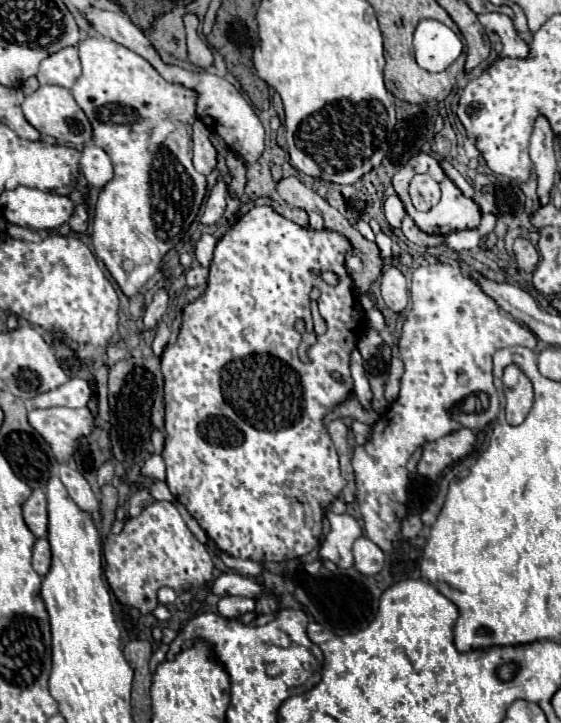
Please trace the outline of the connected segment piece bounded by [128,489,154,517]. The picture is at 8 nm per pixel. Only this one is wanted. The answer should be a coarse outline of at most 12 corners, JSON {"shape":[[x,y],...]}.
{"shape":[[146,489],[130,497],[130,517],[142,511],[142,507],[152,503],[152,495]]}

